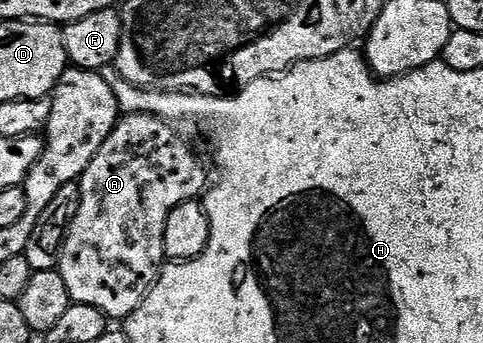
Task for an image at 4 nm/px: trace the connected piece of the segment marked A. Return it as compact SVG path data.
M148 112L122 115L79 181L79 214L75 214L69 233L65 235L59 271L63 282L67 282L72 303L95 306L113 322L124 322L144 302L161 277L161 269L167 263L167 220L173 208L198 199L207 188L204 162L169 124L172 123L168 119Z

